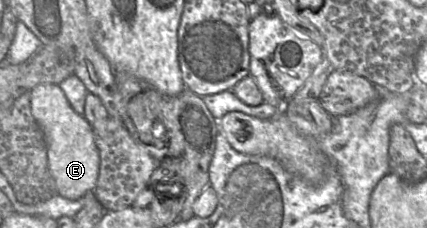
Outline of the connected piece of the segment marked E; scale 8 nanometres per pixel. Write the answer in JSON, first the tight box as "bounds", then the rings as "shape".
{"bounds":[29,84,100,200],"shape":[[[39,84],[29,93],[31,112],[43,132],[48,168],[58,194],[76,200],[93,192],[99,175],[100,156],[92,126],[73,110],[58,84]]]}

